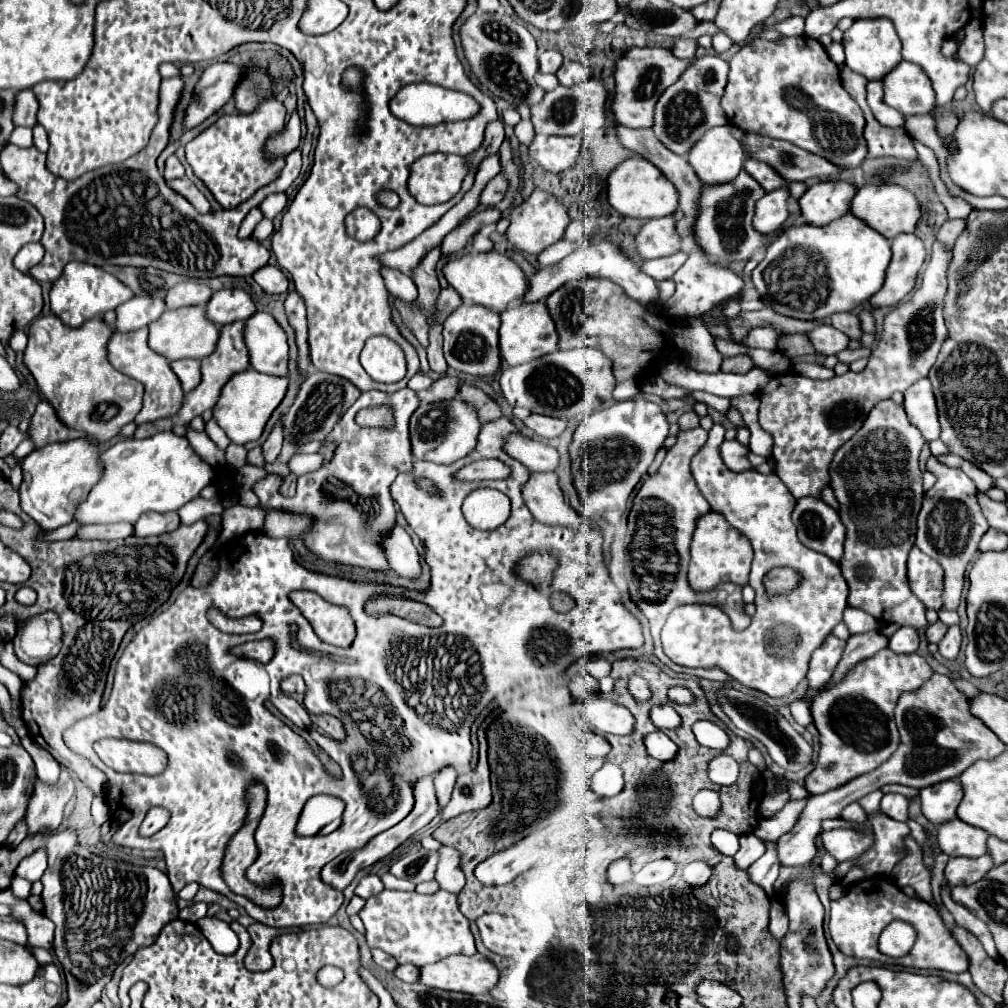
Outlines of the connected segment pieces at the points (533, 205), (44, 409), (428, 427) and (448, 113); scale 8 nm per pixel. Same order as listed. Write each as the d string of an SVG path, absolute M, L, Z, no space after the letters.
M536 189L522 205L518 205L512 215L510 215L510 227L506 231L508 241L512 245L516 245L520 251L524 253L542 253L546 247L554 245L556 241L560 241L564 237L566 227L570 225L570 215L568 215L568 207L562 205L554 195Z
M40 401L34 415L32 415L32 419L30 419L28 437L34 443L34 447L40 449L40 447L46 447L50 443L64 443L64 441L84 437L84 433L64 427L58 421L56 411L52 409L52 405L48 401Z
M450 399L440 403L420 403L420 407L414 411L410 419L410 441L412 441L412 453L416 459L432 461L432 463L454 463L466 455L470 455L472 449L476 449L476 439L480 433L480 417L476 415L476 409L470 403L464 403L462 399Z
M413 83L402 88L389 103L393 115L406 121L410 125L426 127L426 125L438 125L438 123L450 123L458 119L468 119L476 113L480 113L480 105L476 99L472 99L468 93L442 89L442 87L430 83Z

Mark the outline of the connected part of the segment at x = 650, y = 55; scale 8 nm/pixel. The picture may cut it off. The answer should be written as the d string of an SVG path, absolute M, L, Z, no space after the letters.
M634 47L626 51L614 71L616 79L616 97L612 103L612 111L616 121L624 127L632 129L650 129L656 99L662 95L666 87L676 83L676 79L690 67L692 59L676 59L670 49L664 47Z

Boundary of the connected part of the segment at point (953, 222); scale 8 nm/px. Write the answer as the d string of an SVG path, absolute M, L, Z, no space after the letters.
M948 219L948 221L940 227L936 239L952 247L954 241L956 241L956 237L960 237L960 233L964 231L964 227L966 227L966 219Z

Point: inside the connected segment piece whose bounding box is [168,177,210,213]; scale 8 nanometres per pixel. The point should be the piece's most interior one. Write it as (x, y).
(185, 187)

